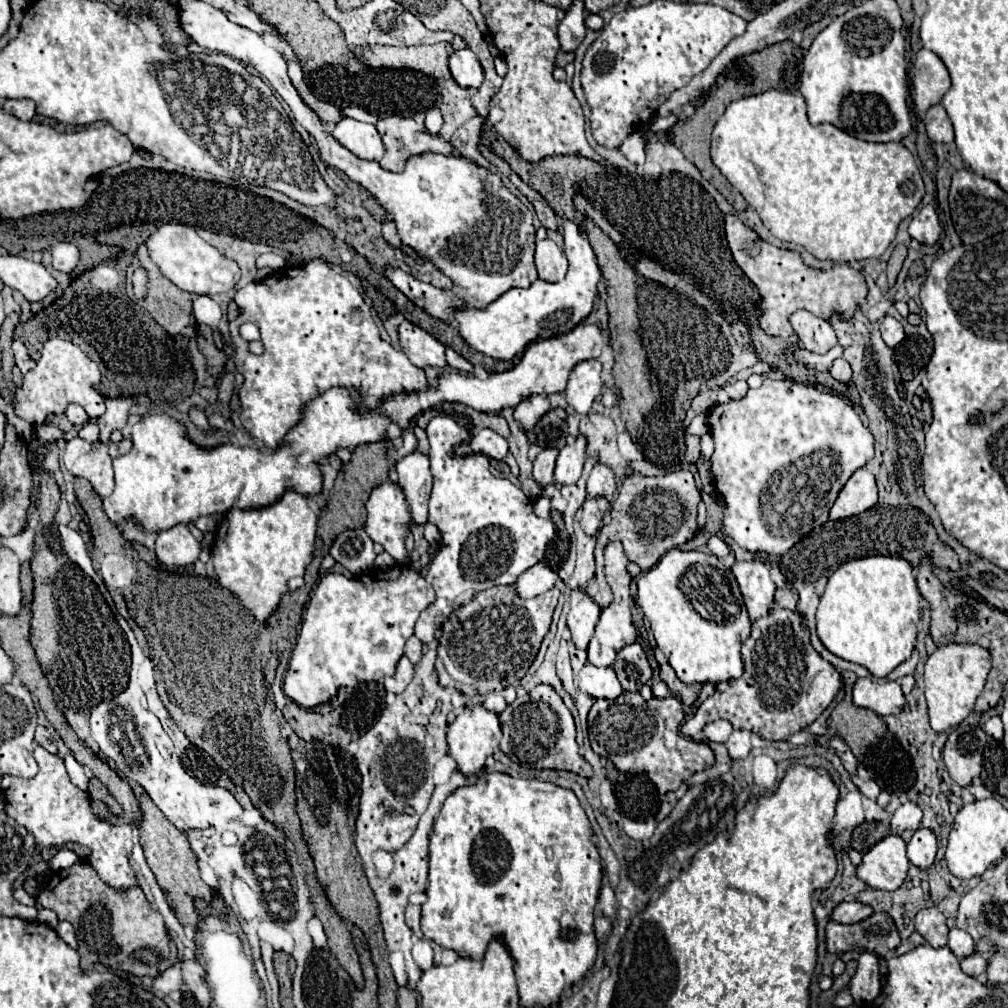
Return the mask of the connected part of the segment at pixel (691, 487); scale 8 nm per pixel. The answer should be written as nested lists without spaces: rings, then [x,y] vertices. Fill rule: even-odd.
[[[688,470],[672,472],[668,476],[658,478],[646,478],[640,474],[628,476],[618,492],[618,498],[612,504],[610,520],[602,526],[598,540],[596,540],[596,578],[600,582],[600,592],[596,594],[596,602],[600,606],[608,606],[612,600],[612,592],[606,592],[606,580],[604,580],[604,546],[608,542],[620,540],[624,544],[628,560],[636,562],[644,572],[656,566],[656,562],[672,548],[684,544],[690,540],[696,530],[696,506],[700,502],[700,492],[694,484],[694,476]],[[610,596],[610,598],[608,598]]]

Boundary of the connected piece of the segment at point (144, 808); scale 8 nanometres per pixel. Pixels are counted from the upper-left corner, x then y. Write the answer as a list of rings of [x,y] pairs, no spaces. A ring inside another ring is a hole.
[[[130,780],[130,786],[134,790],[134,796],[136,796],[136,800],[140,804],[140,812],[142,812],[138,818],[138,830],[140,830],[140,844],[144,848],[146,862],[148,862],[150,870],[154,872],[160,888],[166,892],[166,900],[170,904],[170,908],[176,912],[176,918],[184,926],[196,928],[198,910],[194,908],[194,900],[202,898],[202,900],[210,902],[212,890],[200,878],[200,870],[196,866],[196,860],[194,860],[194,854],[192,854],[192,848],[188,844],[186,836],[174,824],[170,824],[170,820],[160,812],[160,809],[150,800],[146,790],[138,782]]]

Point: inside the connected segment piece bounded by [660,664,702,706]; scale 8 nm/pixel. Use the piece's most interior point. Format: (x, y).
(688, 693)

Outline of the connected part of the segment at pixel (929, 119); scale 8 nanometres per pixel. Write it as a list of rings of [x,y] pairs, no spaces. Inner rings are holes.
[[[942,104],[928,108],[924,116],[924,124],[926,124],[926,134],[932,142],[954,142],[952,122]]]

